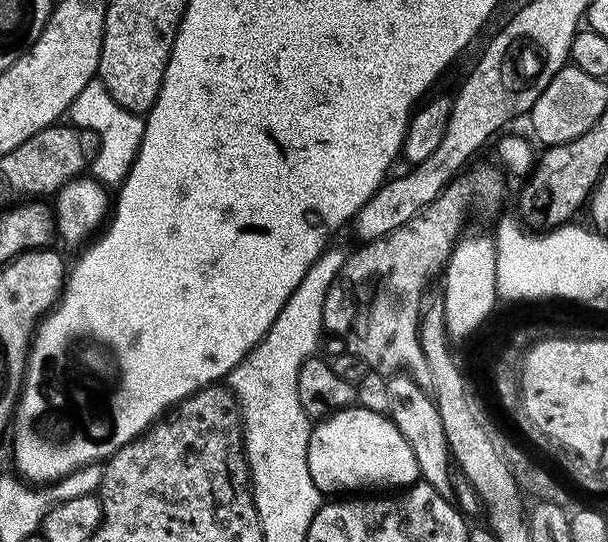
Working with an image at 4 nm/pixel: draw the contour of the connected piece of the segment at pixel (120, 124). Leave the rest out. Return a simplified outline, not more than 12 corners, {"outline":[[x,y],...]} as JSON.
{"outline":[[91,79],[68,110],[93,131],[89,171],[105,187],[127,177],[146,120]]}

